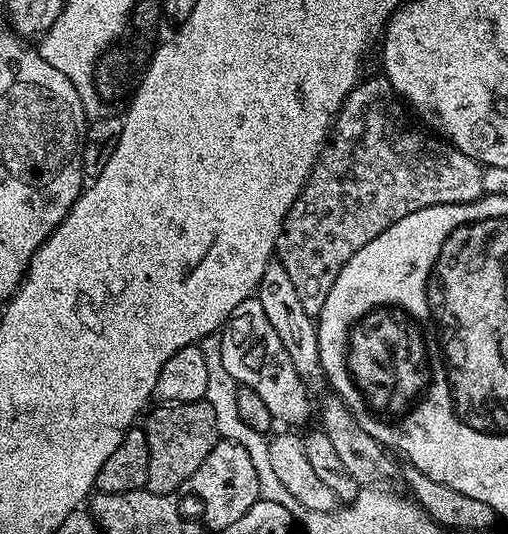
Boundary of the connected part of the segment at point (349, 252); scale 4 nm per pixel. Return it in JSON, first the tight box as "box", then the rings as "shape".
{"box":[276,74,486,318],"shape":[[[377,74],[374,80],[367,80],[358,83],[341,103],[317,165],[310,172],[301,197],[293,203],[287,218],[282,222],[281,237],[277,240],[276,255],[283,270],[287,270],[287,275],[298,292],[303,310],[307,310],[307,314],[314,318],[321,315],[331,294],[331,286],[335,286],[347,262],[351,262],[351,258],[368,248],[371,238],[379,238],[379,234],[383,234],[387,226],[427,206],[475,202],[486,195],[483,190],[482,165],[463,154],[453,144],[430,134],[424,127],[416,128],[405,117],[406,105],[384,75]]]}

